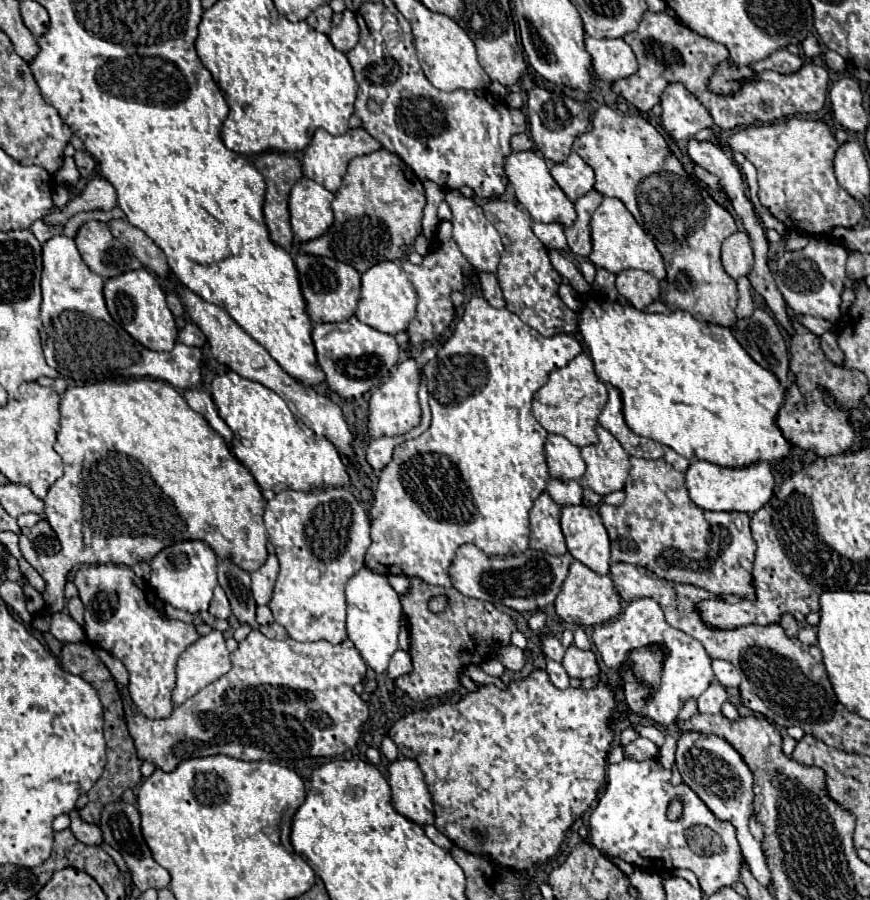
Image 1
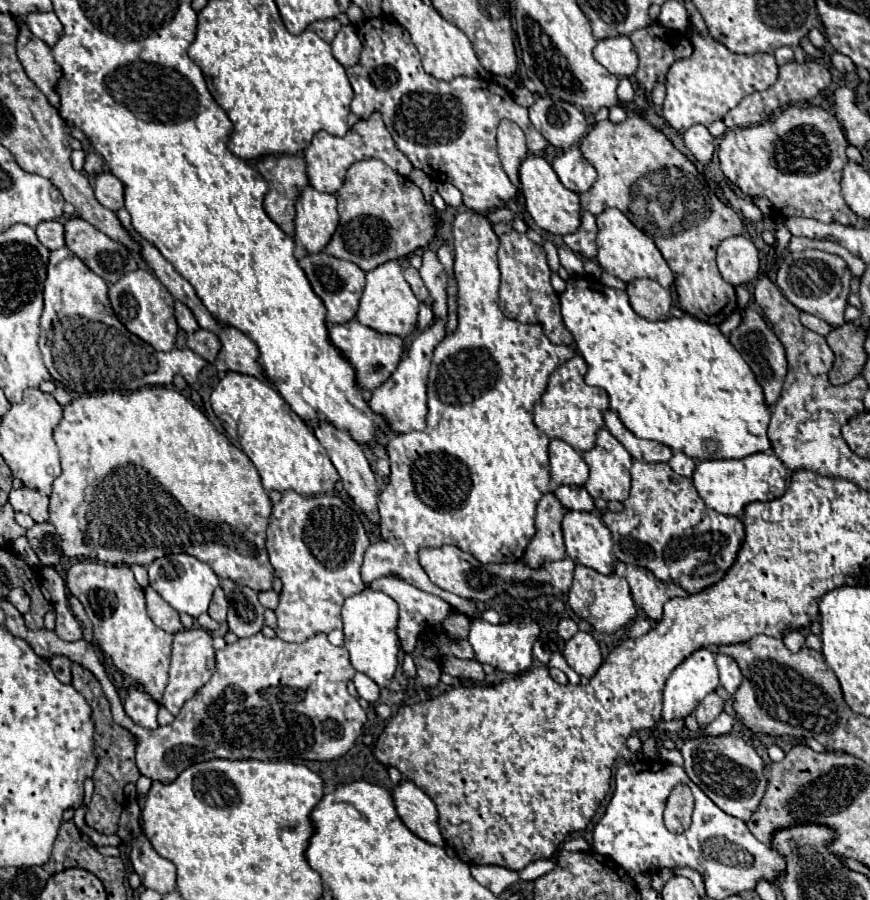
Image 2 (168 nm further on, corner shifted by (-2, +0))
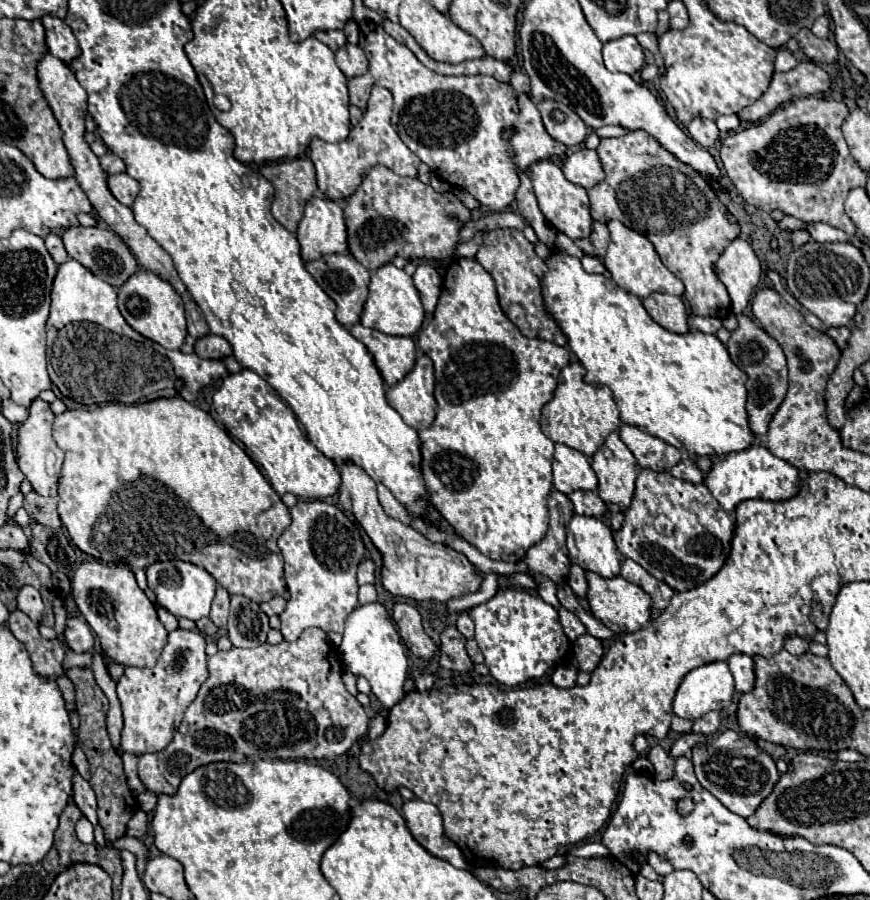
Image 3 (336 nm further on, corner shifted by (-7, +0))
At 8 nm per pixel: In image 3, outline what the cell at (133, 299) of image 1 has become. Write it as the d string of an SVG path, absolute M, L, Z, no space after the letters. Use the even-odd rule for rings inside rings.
M137 270L121 288L119 288L119 310L127 324L143 334L145 338L161 344L167 350L179 350L185 336L185 310L181 296L173 290L173 286L161 280L157 274L149 270Z

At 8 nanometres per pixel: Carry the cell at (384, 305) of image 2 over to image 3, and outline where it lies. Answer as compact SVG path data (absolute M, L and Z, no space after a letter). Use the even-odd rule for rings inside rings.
M385 264L371 272L371 284L369 284L369 298L365 302L361 324L375 328L383 334L391 336L413 336L419 332L423 324L423 304L419 298L419 292L413 284L413 278L405 274L405 270L399 270L395 264Z

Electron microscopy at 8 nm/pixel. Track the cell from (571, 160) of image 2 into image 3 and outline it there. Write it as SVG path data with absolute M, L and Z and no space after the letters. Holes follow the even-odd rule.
M589 148L573 152L567 158L567 162L563 164L563 174L569 182L573 182L577 186L583 186L585 190L599 184L605 178L605 172L601 168L597 152L589 150Z

